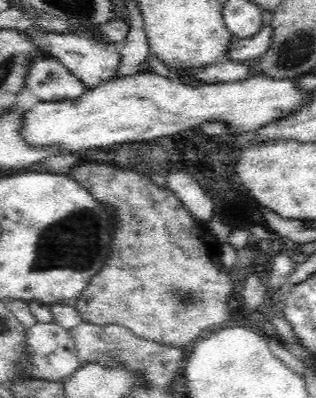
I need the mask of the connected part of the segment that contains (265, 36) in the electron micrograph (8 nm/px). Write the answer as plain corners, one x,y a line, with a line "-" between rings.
265,25
257,35
231,41
224,57
231,61
249,61
261,57
269,49
272,37
273,28
271,25

